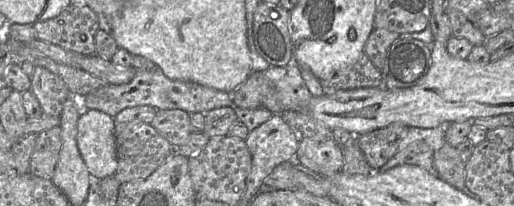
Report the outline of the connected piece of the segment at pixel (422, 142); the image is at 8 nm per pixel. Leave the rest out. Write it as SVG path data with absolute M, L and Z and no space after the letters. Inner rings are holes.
M443 122L434 128L408 127L398 152L372 173L385 172L396 166L409 164L420 166L431 175L439 177L433 164L434 154L445 143L445 134L450 125L450 122Z

